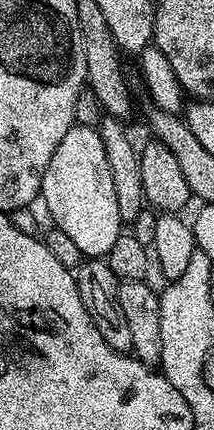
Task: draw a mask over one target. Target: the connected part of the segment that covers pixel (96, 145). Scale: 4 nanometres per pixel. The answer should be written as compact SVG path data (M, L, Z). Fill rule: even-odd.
M73 125L66 137L62 137L58 149L54 149L54 157L50 157L50 165L46 165L39 198L42 203L44 199L51 222L74 240L81 256L107 256L122 234L122 224L110 164L106 161L106 149L102 149L102 137L97 128Z

